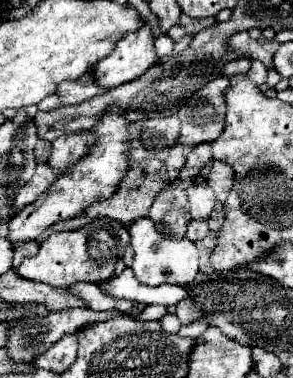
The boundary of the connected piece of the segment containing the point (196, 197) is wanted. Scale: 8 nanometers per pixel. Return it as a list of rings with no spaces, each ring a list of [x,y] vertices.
[[[192,183],[186,187],[188,193],[188,205],[190,205],[190,215],[192,219],[208,219],[214,205],[216,205],[216,195],[210,189],[208,183]]]

